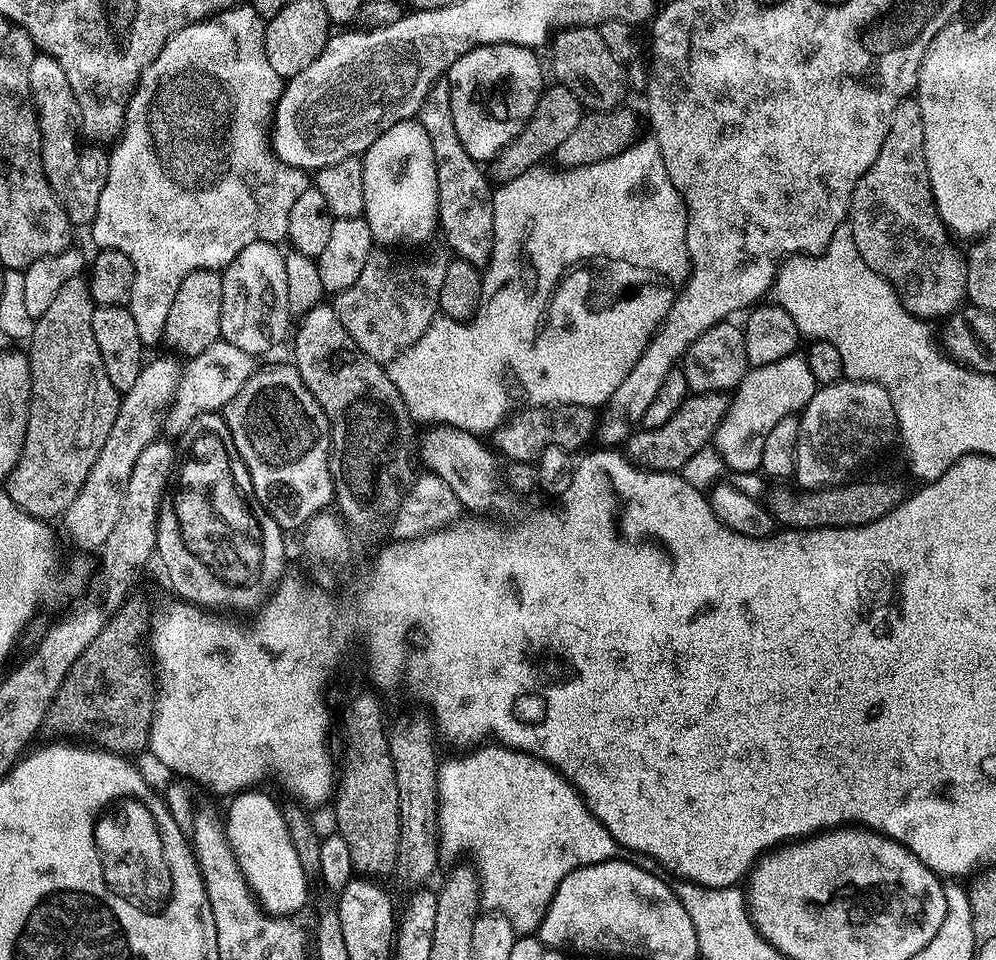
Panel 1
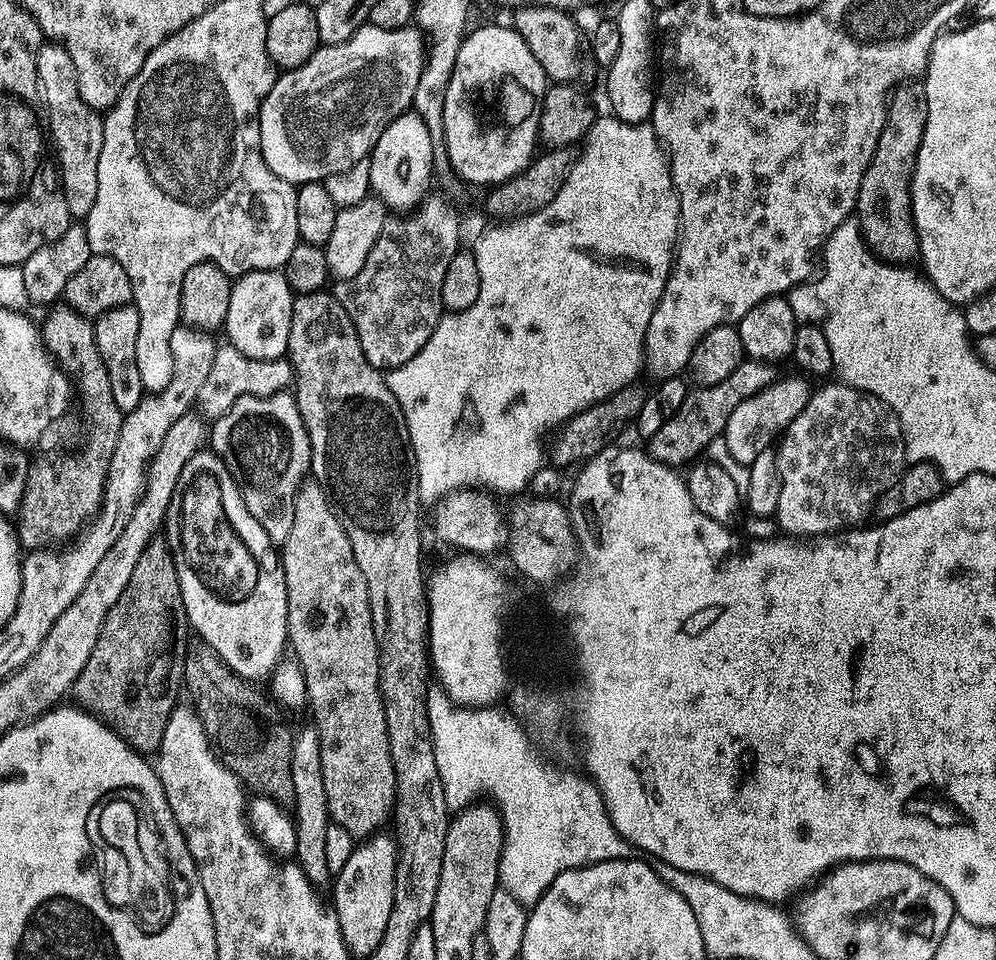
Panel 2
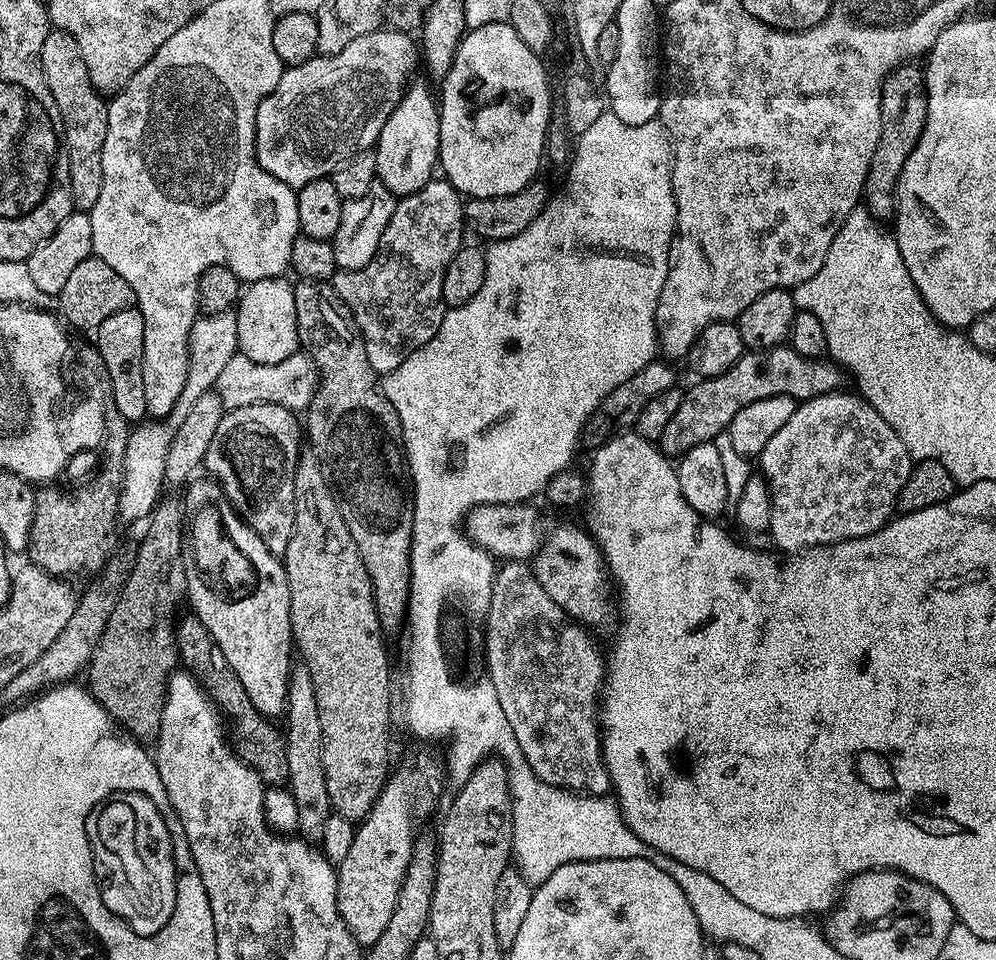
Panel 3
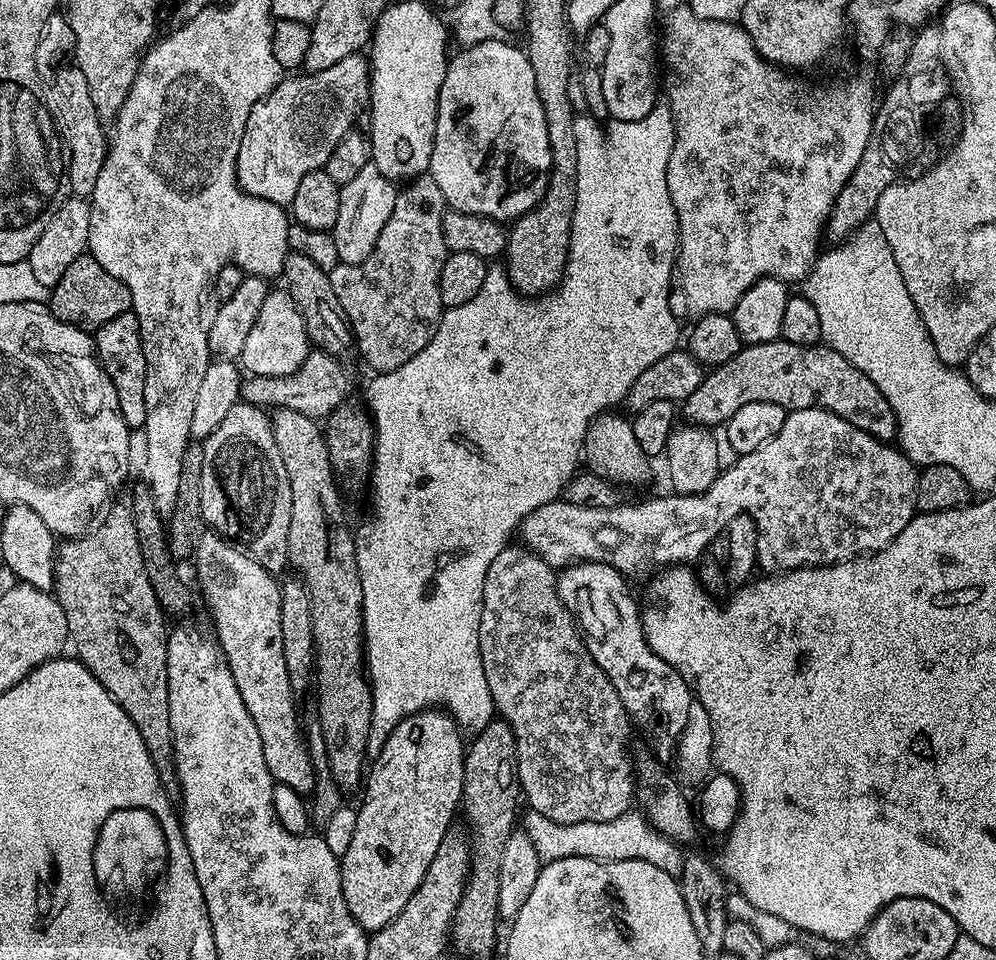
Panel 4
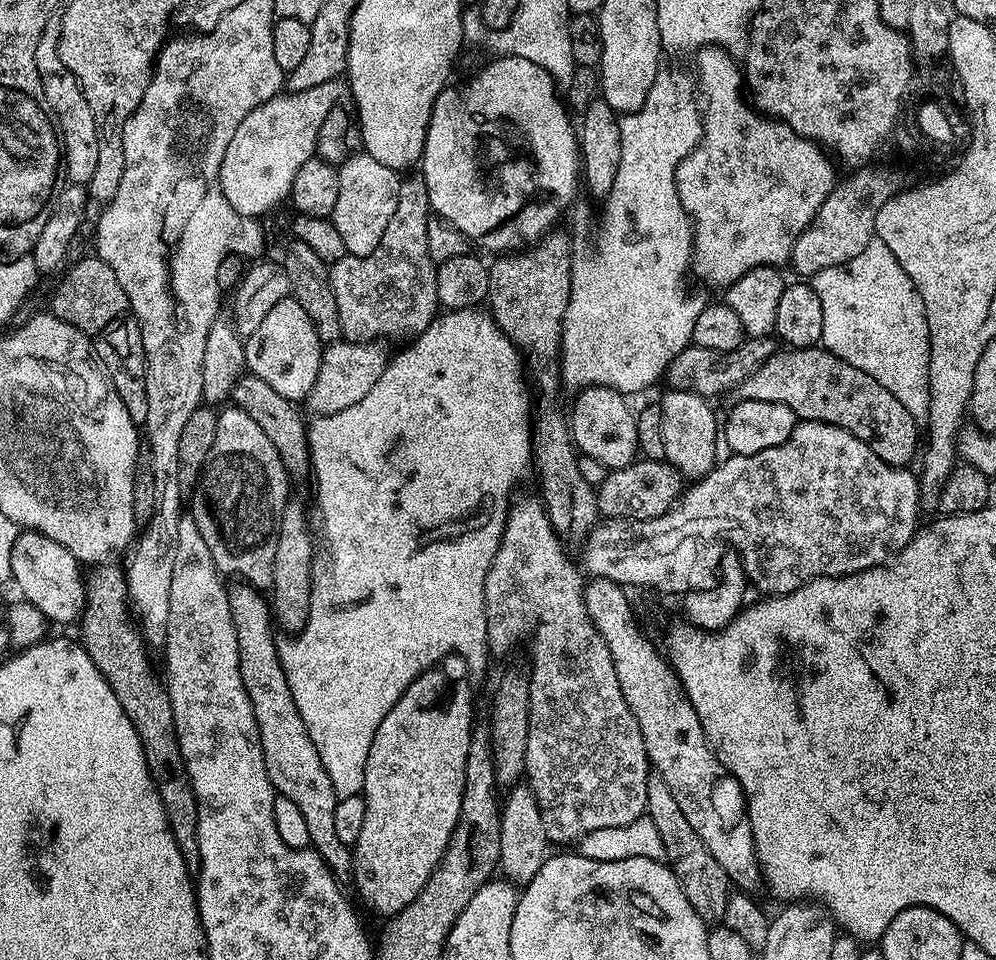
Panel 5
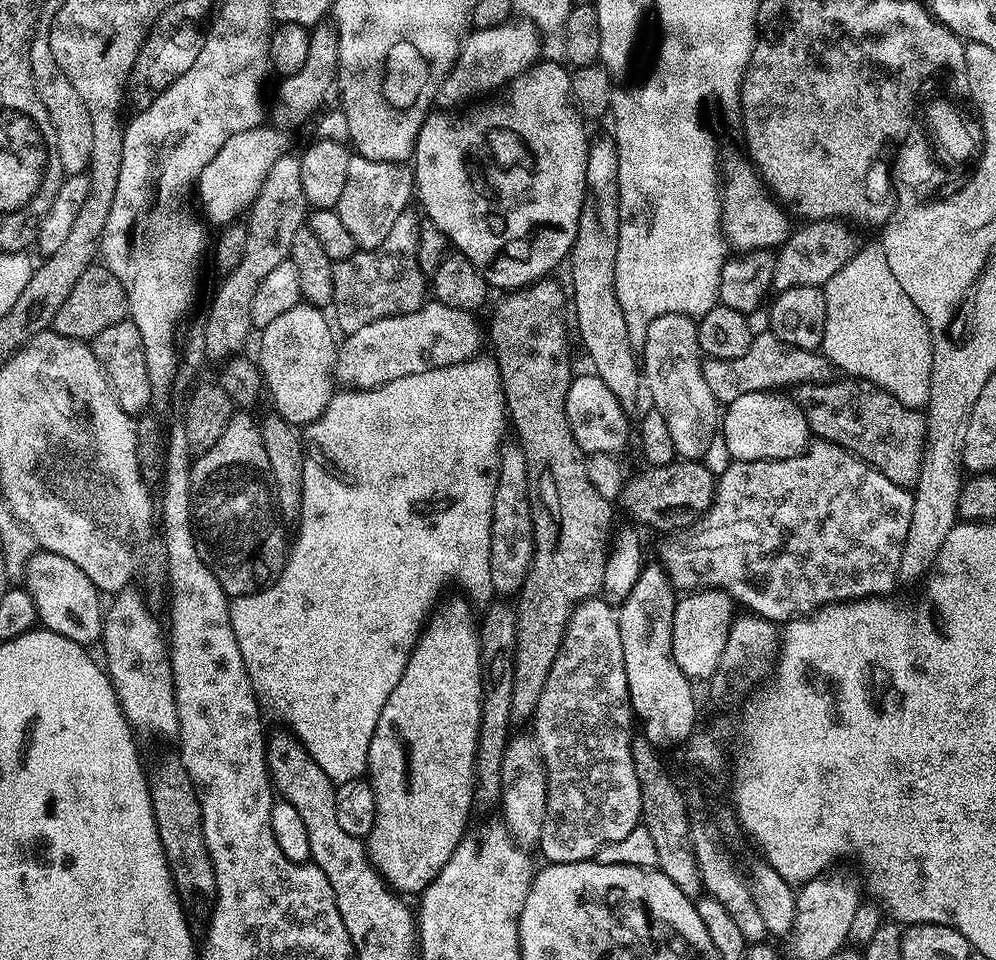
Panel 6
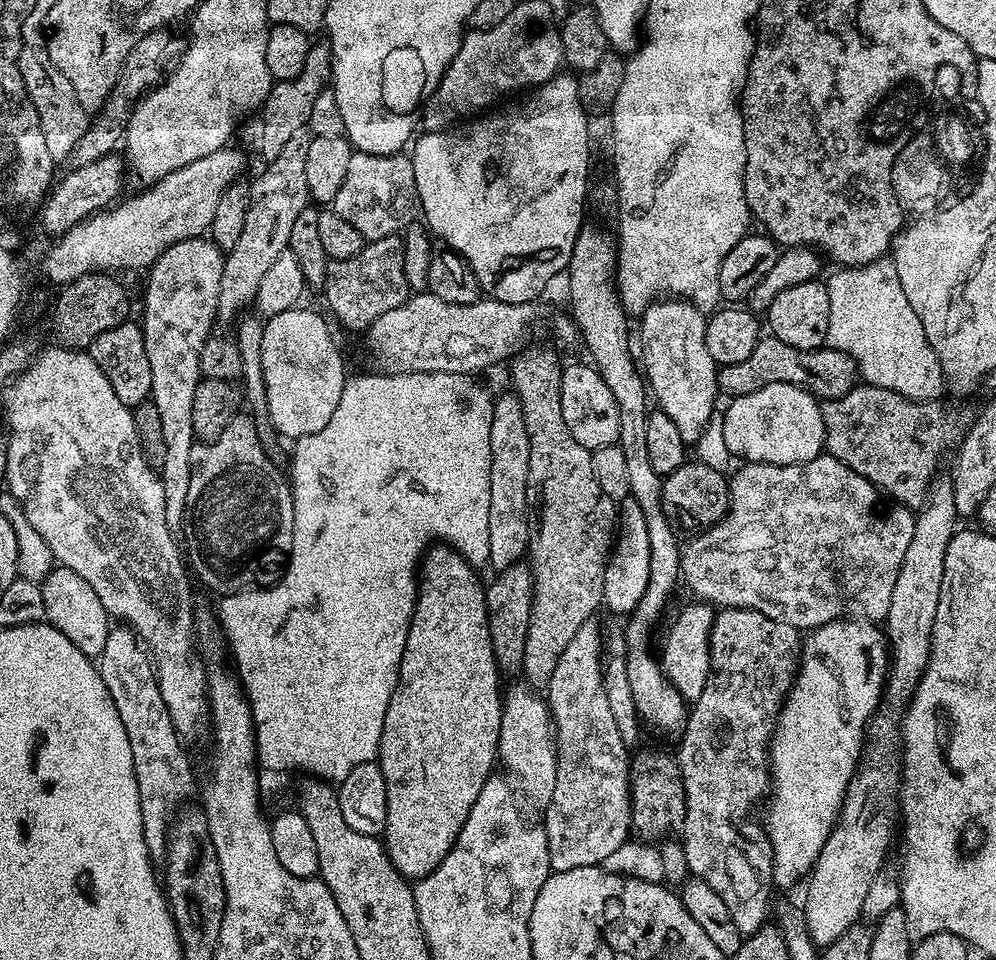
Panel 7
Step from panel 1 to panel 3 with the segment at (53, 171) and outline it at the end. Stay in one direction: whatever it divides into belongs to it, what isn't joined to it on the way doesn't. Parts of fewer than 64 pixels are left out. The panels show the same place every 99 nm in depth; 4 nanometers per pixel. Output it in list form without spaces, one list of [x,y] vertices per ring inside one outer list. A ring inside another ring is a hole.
[[[52,28],[48,31],[46,42],[42,42],[40,61],[44,87],[50,100],[52,96],[51,103],[62,129],[62,148],[68,151],[66,167],[73,209],[91,213],[94,202],[98,202],[98,194],[102,194],[102,142],[106,142],[108,121],[105,97],[90,82],[86,62],[82,62],[82,50],[78,50],[78,42],[74,42],[66,30]]]

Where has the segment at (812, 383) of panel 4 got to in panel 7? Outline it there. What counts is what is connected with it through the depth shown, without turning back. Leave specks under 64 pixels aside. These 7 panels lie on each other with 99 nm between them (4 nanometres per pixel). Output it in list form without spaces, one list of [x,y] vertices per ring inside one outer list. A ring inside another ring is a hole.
[[[857,383],[856,387],[851,388],[844,396],[838,400],[824,400],[821,412],[822,422],[824,423],[824,446],[827,455],[838,458],[838,462],[842,462],[846,466],[850,466],[850,470],[854,470],[862,478],[869,480],[874,487],[877,488],[885,497],[891,498],[895,503],[903,504],[905,508],[919,510],[924,507],[924,502],[928,498],[928,492],[933,483],[936,467],[940,464],[940,458],[947,452],[948,448],[958,446],[964,440],[969,428],[972,426],[974,419],[973,409],[968,409],[964,402],[956,402],[960,404],[944,405],[940,400],[911,400],[902,394],[898,394],[894,390],[886,390],[879,388],[873,384]]]

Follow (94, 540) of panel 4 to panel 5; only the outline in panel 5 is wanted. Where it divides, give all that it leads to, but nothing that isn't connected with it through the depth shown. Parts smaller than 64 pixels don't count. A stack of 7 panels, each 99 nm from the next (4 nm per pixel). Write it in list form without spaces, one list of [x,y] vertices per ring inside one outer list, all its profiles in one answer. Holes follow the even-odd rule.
[[[105,562],[89,572],[92,573],[87,573],[84,585],[84,611],[78,621],[79,643],[86,654],[90,654],[90,662],[98,666],[102,678],[106,678],[110,690],[114,690],[114,698],[122,702],[122,710],[126,710],[126,718],[130,718],[142,742],[142,754],[146,758],[150,778],[162,798],[162,810],[166,810],[166,822],[174,834],[174,842],[178,842],[178,850],[188,864],[189,873],[199,873],[196,795],[178,746],[172,703],[158,672],[156,677],[155,670],[148,665],[149,649],[130,615],[125,569],[121,565],[119,568],[116,562]]]

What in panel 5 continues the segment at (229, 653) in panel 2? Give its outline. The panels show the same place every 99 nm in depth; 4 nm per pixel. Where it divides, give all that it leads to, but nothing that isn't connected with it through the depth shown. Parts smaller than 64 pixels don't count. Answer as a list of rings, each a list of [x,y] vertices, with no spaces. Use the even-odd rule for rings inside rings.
[[[240,582],[237,585],[236,589],[233,587],[229,591],[228,601],[238,638],[242,686],[246,686],[246,694],[254,710],[254,722],[258,722],[266,774],[277,793],[290,798],[290,802],[294,802],[294,806],[298,806],[299,812],[304,815],[312,851],[320,855],[322,862],[326,862],[333,876],[351,877],[351,847],[342,842],[338,834],[334,834],[334,806],[338,798],[334,794],[330,774],[326,774],[326,766],[322,766],[318,746],[314,746],[306,730],[306,722],[302,722],[302,714],[298,714],[298,706],[294,706],[294,698],[290,694],[290,686],[276,649],[278,636],[272,633],[274,616],[269,601],[265,597],[263,600],[260,597],[263,595],[251,584]]]

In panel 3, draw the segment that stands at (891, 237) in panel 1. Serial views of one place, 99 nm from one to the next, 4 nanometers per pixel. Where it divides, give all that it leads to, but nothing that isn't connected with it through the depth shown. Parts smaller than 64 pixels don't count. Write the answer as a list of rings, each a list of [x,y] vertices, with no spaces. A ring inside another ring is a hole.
[[[901,64],[887,76],[882,94],[882,134],[878,138],[878,150],[870,162],[870,170],[864,183],[863,207],[871,216],[891,217],[896,210],[896,184],[900,181],[902,166],[916,148],[918,138],[924,133],[928,117],[928,93],[924,89],[923,71],[916,64]]]

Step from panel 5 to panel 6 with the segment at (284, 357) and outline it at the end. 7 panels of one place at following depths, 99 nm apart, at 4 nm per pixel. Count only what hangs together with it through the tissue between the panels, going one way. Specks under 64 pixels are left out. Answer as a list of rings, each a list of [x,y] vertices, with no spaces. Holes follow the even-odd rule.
[[[301,302],[293,306],[290,310],[286,310],[286,314],[282,314],[279,318],[274,318],[274,322],[270,322],[270,326],[266,326],[260,333],[260,356],[258,355],[258,367],[260,375],[264,377],[264,386],[267,395],[272,395],[272,404],[274,407],[275,415],[281,416],[286,422],[295,424],[297,426],[307,426],[312,421],[319,418],[319,416],[326,410],[328,403],[332,401],[334,395],[334,369],[336,366],[336,349],[338,347],[337,337],[332,337],[334,333],[333,325],[324,317],[325,313],[321,309],[313,308],[311,304],[307,302]]]

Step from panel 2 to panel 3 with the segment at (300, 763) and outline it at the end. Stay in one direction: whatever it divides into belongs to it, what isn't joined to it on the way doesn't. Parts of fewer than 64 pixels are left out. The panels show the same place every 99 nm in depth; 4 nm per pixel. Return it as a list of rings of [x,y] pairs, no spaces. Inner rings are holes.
[[[303,662],[297,663],[292,671],[288,673],[288,707],[286,709],[286,721],[288,725],[282,728],[284,741],[286,742],[286,766],[288,767],[287,789],[291,792],[294,802],[298,805],[298,832],[303,839],[309,842],[319,842],[322,838],[322,828],[326,826],[326,818],[333,815],[332,799],[326,790],[326,770],[322,770],[322,721],[318,718],[318,698],[314,698],[314,678],[310,678],[310,670]]]

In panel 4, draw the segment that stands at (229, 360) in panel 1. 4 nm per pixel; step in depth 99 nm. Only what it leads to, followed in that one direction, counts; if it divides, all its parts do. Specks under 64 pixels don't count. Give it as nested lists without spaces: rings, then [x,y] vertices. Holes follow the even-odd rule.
[[[309,351],[306,362],[289,376],[248,376],[242,384],[242,400],[246,404],[269,406],[273,409],[298,410],[313,418],[327,418],[345,403],[352,388],[352,376],[344,369],[345,361],[329,352]]]

